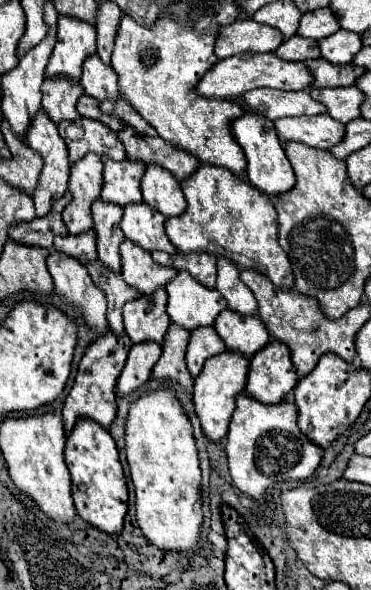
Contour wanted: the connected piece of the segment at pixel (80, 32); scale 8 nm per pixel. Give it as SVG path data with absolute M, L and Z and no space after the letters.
M59 18L57 44L45 68L45 78L65 76L73 84L81 78L81 66L85 58L95 54L95 28L75 18Z

